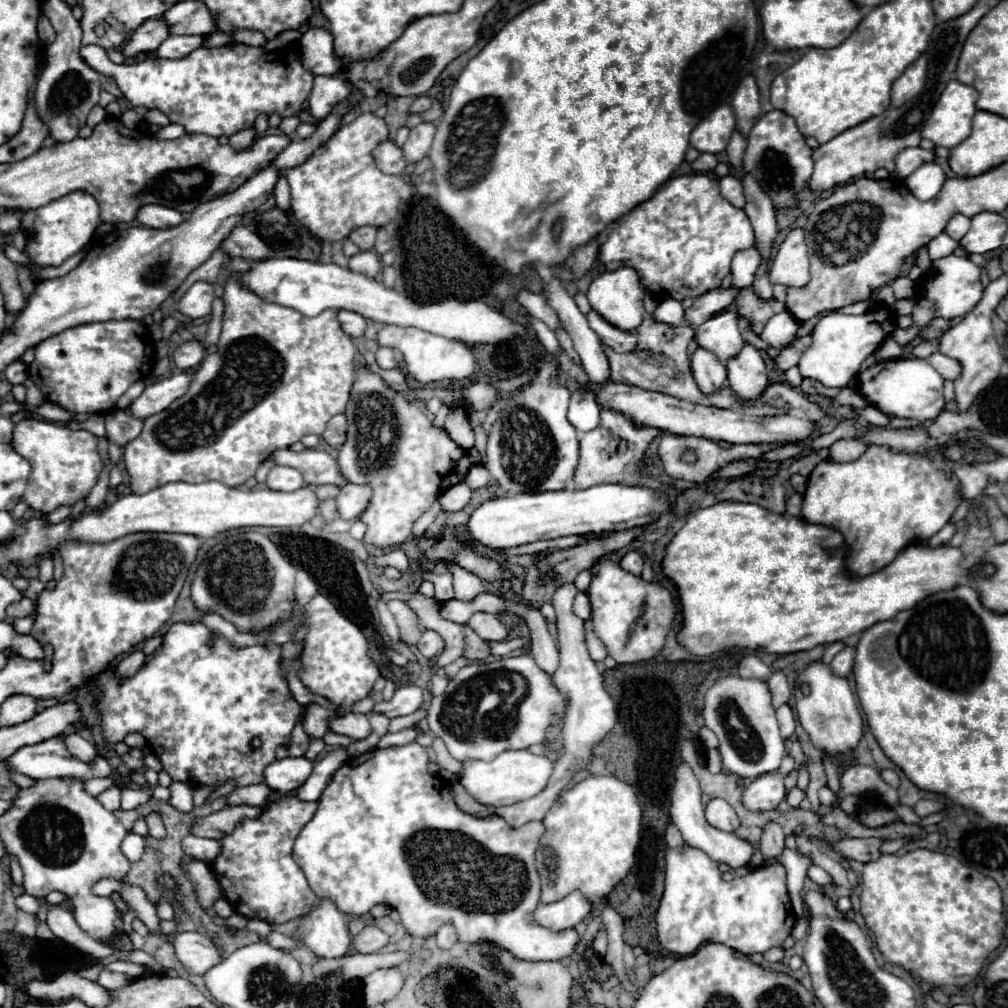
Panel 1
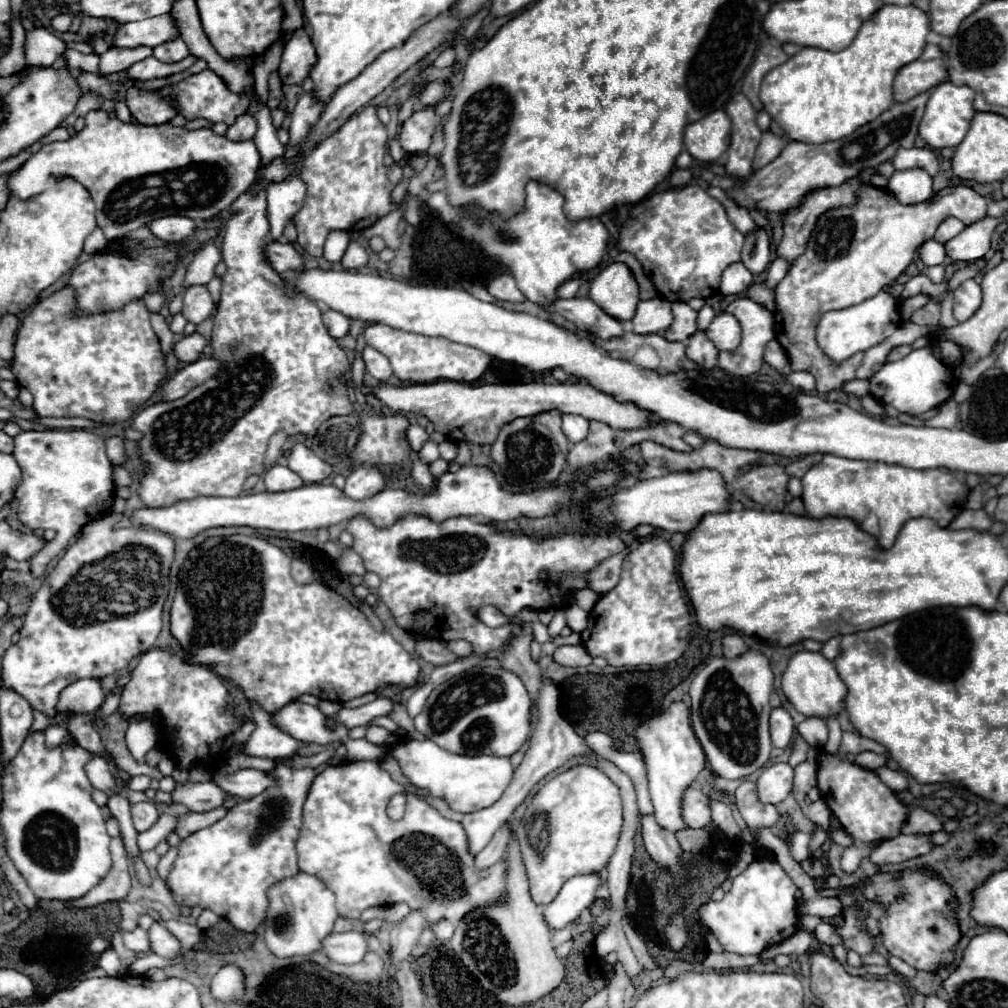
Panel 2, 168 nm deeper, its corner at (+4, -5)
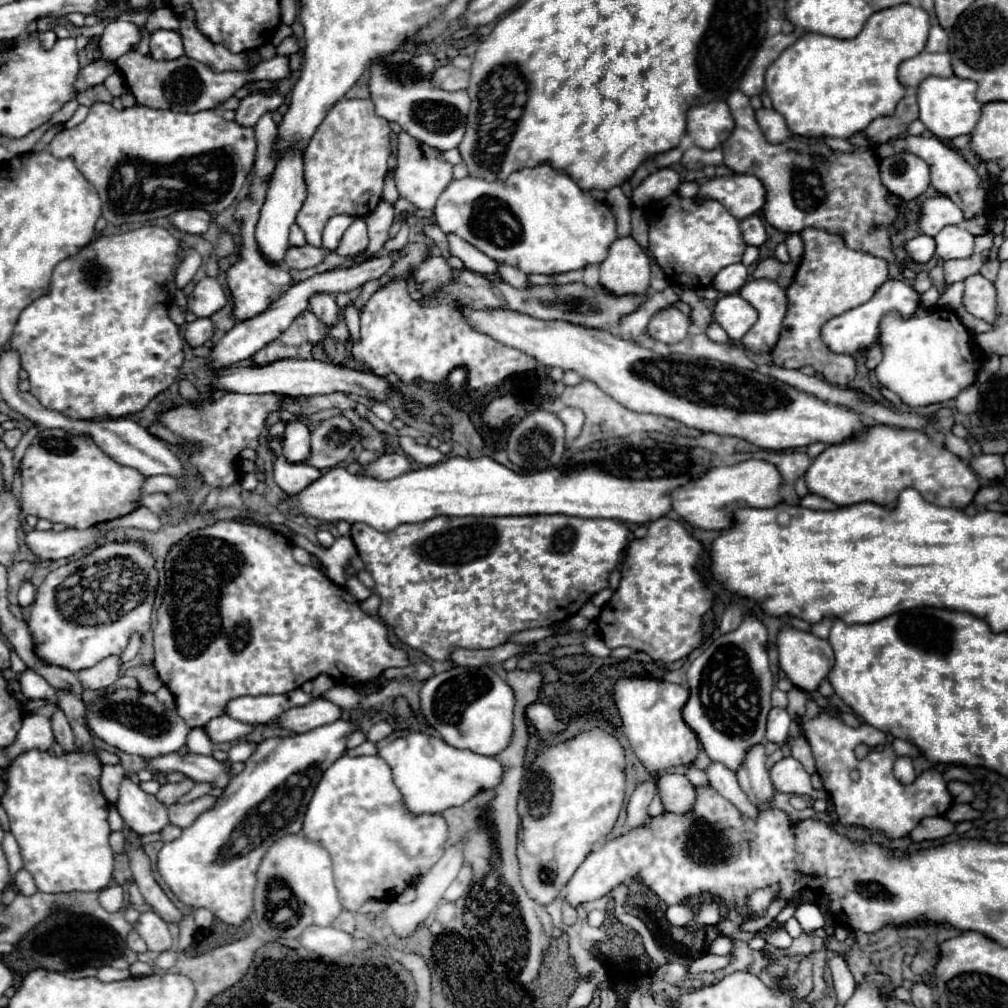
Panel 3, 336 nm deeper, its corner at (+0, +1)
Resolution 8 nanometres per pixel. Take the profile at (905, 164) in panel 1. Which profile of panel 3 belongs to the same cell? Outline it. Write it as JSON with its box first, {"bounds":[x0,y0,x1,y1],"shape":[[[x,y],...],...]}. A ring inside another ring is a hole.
{"bounds":[891,135,989,219],"shape":[[[909,135],[905,139],[893,139],[891,145],[895,151],[913,151],[917,157],[925,159],[925,163],[929,163],[929,167],[931,167],[931,187],[937,189],[941,195],[947,195],[949,199],[953,199],[961,207],[965,219],[981,215],[983,211],[989,209],[987,189],[981,185],[981,177],[977,175],[973,165],[969,165],[959,151],[947,147],[941,139]]]}

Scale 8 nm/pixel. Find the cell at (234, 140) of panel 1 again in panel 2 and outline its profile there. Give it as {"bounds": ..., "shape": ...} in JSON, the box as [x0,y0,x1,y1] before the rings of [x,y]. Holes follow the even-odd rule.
{"bounds":[227,113,257,141],"shape":[[[245,113],[241,117],[237,117],[237,121],[227,129],[227,139],[229,141],[251,141],[257,133],[257,121],[253,119],[253,115]]]}

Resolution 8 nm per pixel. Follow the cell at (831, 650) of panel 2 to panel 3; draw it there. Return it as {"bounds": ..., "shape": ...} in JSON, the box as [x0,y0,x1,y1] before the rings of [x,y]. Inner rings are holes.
{"bounds":[811,617,833,639],"shape":[[[825,617],[825,619],[821,619],[819,623],[811,625],[811,631],[813,631],[813,635],[827,639],[827,637],[829,637],[829,629],[831,629],[831,625],[833,625],[833,619],[831,619],[831,617]]]}

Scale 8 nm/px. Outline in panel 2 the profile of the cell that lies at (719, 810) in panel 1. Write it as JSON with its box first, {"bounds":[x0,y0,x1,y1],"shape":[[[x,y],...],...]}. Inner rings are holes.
{"bounds":[685,789,713,829],"shape":[[[687,789],[685,793],[685,823],[693,829],[703,829],[713,825],[709,795],[697,789]]]}

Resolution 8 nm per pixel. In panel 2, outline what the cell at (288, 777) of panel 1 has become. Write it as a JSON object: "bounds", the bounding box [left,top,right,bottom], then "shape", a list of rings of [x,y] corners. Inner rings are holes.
{"bounds":[213,769,275,799],"shape":[[[241,769],[235,775],[213,775],[213,781],[229,795],[251,799],[275,785],[275,777],[257,769]]]}

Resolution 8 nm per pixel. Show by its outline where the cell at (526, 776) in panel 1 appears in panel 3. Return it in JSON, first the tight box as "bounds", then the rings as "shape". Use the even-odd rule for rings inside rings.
{"bounds":[377,729,503,815],"shape":[[[401,729],[393,731],[381,743],[377,743],[377,755],[385,759],[385,763],[391,767],[393,783],[403,795],[403,805],[413,815],[441,813],[449,807],[461,805],[477,795],[477,791],[495,787],[503,775],[501,763],[497,763],[495,757],[455,749],[447,745],[441,737],[433,737],[427,733]]]}

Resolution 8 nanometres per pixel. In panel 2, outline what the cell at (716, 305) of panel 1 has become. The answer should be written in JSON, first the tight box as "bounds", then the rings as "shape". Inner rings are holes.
{"bounds":[665,303,697,341],"shape":[[[673,303],[673,325],[665,331],[669,341],[687,341],[697,331],[697,311],[691,309],[687,303]]]}

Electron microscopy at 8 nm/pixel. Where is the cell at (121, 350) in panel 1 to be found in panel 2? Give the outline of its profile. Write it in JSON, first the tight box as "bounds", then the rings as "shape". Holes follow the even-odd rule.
{"bounds":[13,287,165,423],"shape":[[[69,287],[39,301],[23,319],[15,341],[13,373],[21,387],[29,389],[39,417],[83,417],[97,423],[123,423],[157,391],[165,377],[165,361],[159,339],[149,323],[149,311],[143,301],[133,301],[121,311],[103,315],[75,315],[75,297]]]}

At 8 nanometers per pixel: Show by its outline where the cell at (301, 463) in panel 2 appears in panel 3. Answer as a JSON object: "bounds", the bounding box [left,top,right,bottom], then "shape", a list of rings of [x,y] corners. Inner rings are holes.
{"bounds":[283,421,309,463],"shape":[[[291,421],[285,427],[283,439],[283,453],[285,459],[291,463],[301,463],[305,455],[309,455],[309,429],[299,421]]]}

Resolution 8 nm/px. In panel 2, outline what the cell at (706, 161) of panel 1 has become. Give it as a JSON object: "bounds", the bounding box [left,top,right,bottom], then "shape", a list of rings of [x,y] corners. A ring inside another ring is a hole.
{"bounds":[671,169,693,187],"shape":[[[673,169],[671,185],[673,187],[683,187],[683,185],[687,185],[691,181],[691,177],[693,177],[693,173],[689,169]]]}

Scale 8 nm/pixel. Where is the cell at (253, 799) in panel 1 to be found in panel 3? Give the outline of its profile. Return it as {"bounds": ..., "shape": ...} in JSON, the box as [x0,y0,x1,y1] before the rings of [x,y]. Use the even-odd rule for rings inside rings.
{"bounds":[155,779,195,805],"shape":[[[185,779],[185,781],[181,781],[181,783],[165,783],[165,785],[161,785],[159,787],[159,791],[155,793],[155,797],[163,803],[163,805],[173,805],[181,795],[185,795],[191,787],[195,785],[195,781],[193,779]]]}

